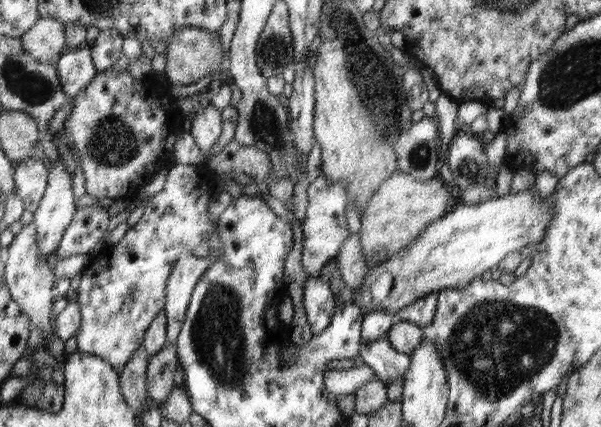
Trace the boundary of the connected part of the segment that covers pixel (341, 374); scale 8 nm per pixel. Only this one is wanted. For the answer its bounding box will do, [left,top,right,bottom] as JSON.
[325,363,376,396]

